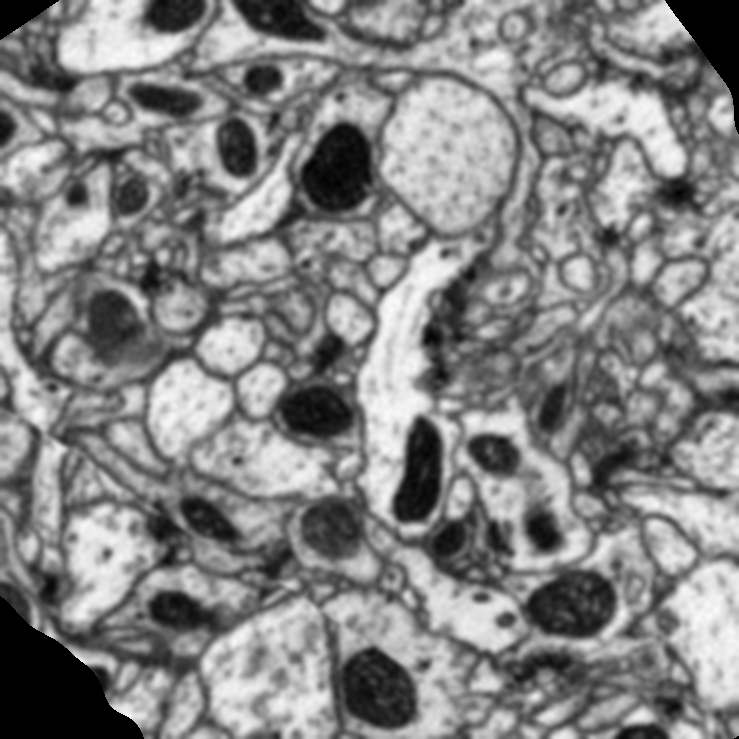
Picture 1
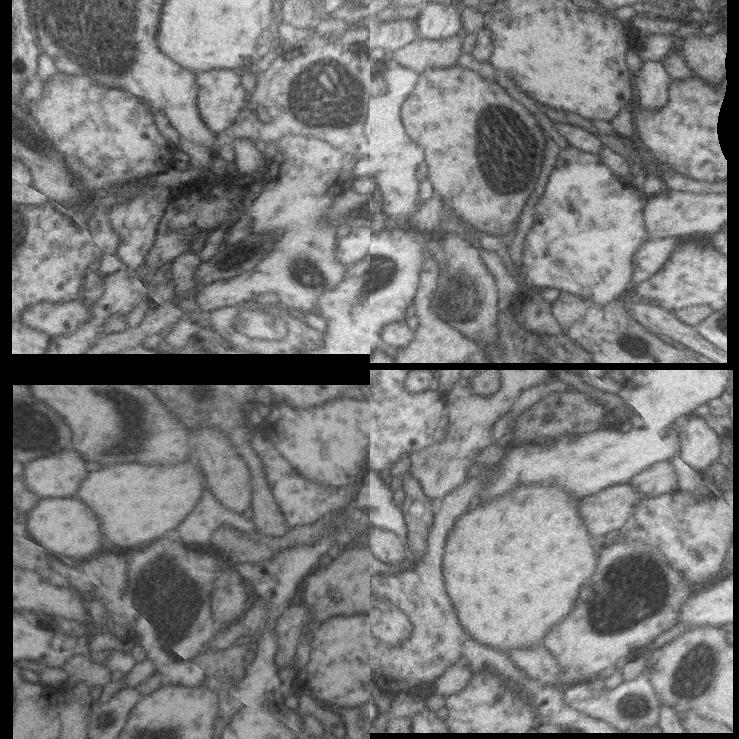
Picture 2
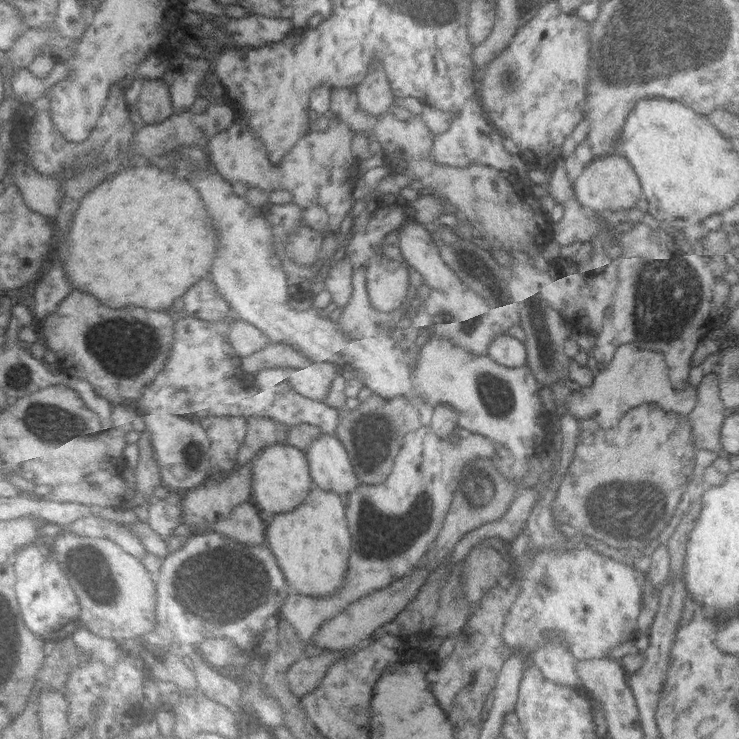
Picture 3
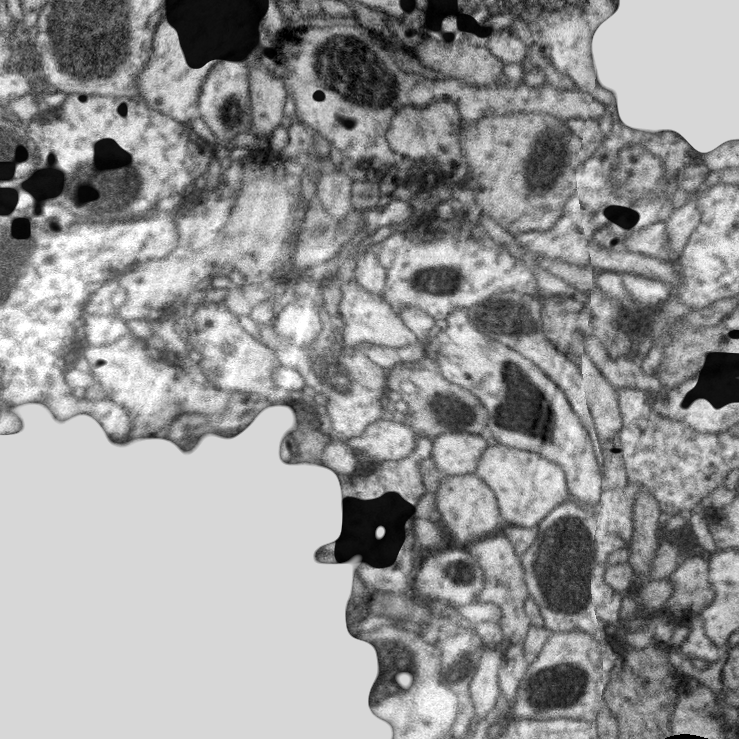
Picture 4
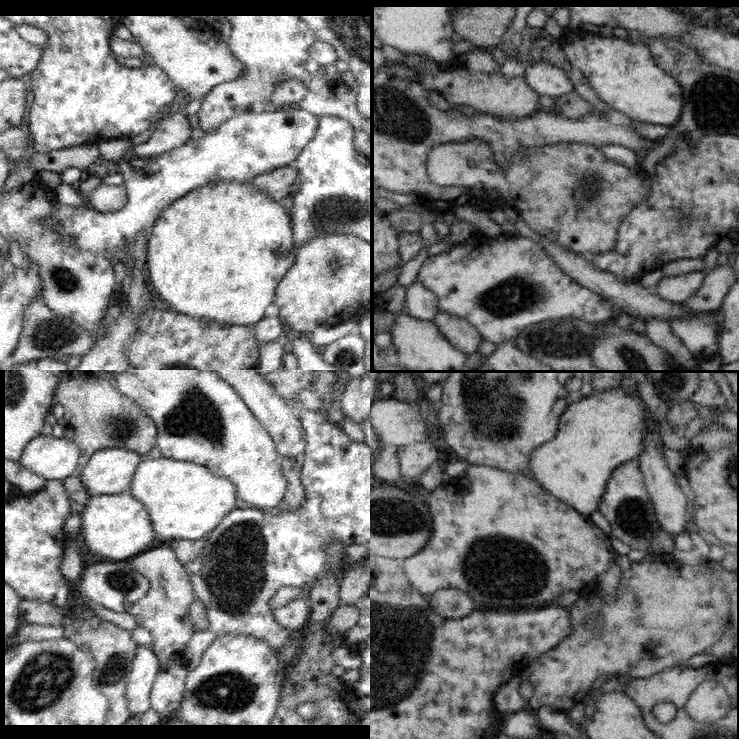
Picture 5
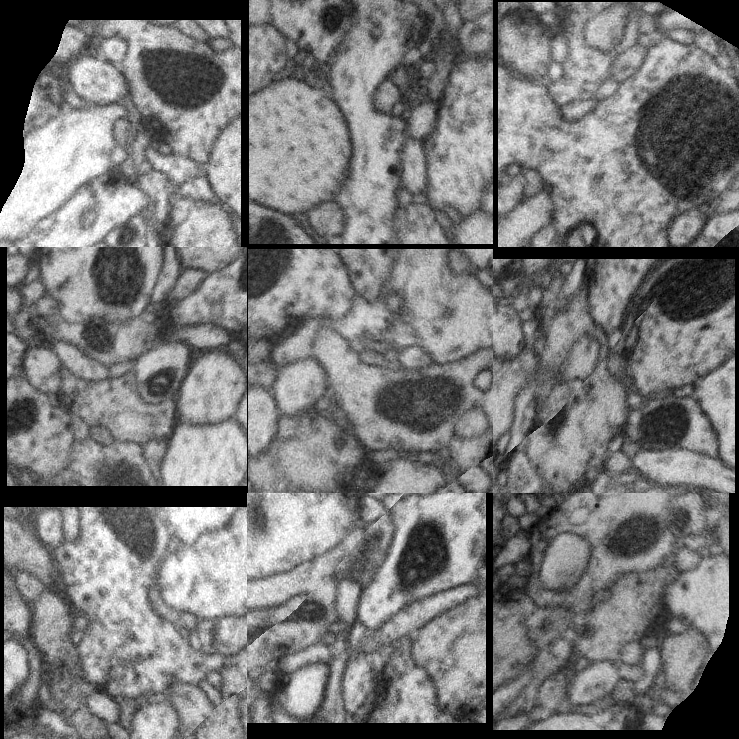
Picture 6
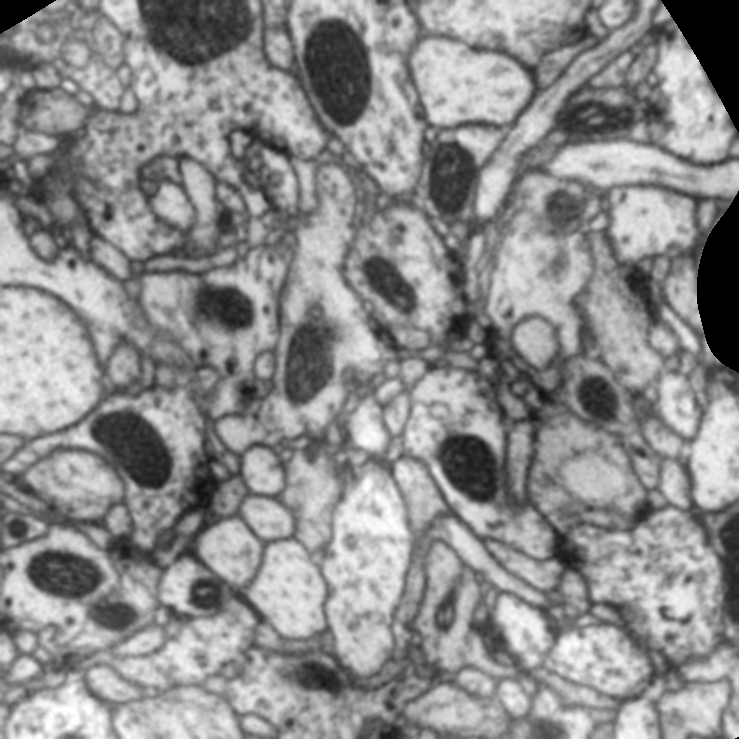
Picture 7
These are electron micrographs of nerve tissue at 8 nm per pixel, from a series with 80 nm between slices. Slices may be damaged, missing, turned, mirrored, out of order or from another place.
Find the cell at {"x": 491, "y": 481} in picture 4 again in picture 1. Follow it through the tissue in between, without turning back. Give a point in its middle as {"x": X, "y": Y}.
{"x": 186, "y": 405}

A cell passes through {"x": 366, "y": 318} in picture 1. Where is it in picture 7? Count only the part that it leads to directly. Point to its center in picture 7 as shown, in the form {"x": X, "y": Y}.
{"x": 262, "y": 472}

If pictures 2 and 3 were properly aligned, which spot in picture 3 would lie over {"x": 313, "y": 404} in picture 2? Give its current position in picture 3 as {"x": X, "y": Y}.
{"x": 442, "y": 696}

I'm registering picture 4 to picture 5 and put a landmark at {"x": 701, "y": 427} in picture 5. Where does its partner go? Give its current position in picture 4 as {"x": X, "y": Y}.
{"x": 299, "y": 12}

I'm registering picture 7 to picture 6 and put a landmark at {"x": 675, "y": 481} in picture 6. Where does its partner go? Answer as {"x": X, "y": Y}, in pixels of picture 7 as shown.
{"x": 505, "y": 191}

